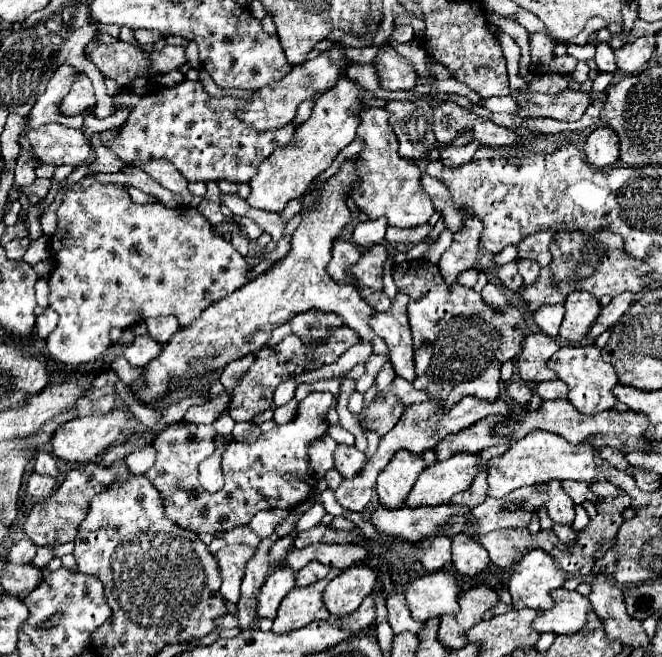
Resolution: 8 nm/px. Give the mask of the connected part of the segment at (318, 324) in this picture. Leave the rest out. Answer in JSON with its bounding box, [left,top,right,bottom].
[267,310,343,346]

